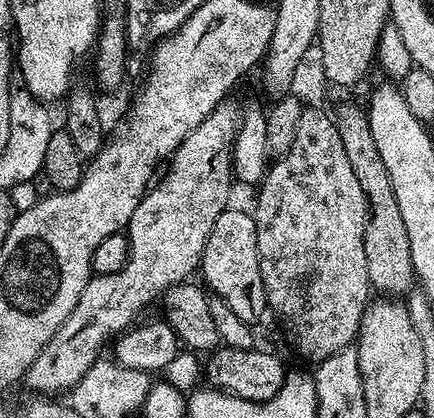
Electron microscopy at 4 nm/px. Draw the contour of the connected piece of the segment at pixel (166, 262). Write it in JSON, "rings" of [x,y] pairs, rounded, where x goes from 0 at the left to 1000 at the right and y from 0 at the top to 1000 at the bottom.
{"rings":[[[525,237],[509,242],[482,280],[465,285],[465,294],[456,294],[456,304],[447,304],[447,313],[438,313],[438,323],[419,333],[419,342],[385,388],[387,416],[369,435],[362,431],[334,459],[318,495],[309,495],[309,514],[300,514],[300,533],[290,550],[295,617],[281,648],[263,658],[219,656],[203,670],[198,687],[189,687],[171,744],[152,754],[152,773],[143,773],[143,782],[124,792],[115,816],[88,840],[85,854],[62,883],[60,914],[65,911],[76,943],[138,945],[129,940],[143,938],[145,931],[145,940],[164,935],[189,907],[189,897],[207,885],[210,873],[233,852],[230,833],[249,813],[251,823],[260,809],[288,794],[320,761],[313,756],[329,744],[332,730],[346,727],[357,711],[362,718],[394,682],[435,670],[445,660],[440,653],[463,641],[475,598],[488,577],[488,545],[502,514],[512,514],[518,500],[528,498],[525,469],[532,467],[535,438],[539,440],[535,347],[551,313],[558,270],[530,244]]]}

